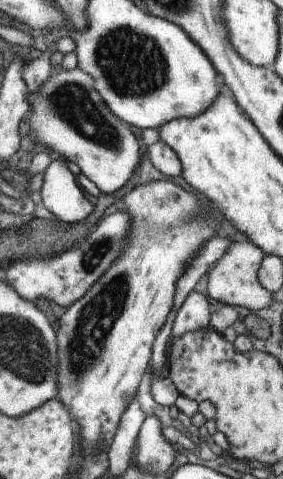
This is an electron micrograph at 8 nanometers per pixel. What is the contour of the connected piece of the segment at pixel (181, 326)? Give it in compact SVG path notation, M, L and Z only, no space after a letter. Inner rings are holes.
M195 291L191 293L189 300L181 305L173 318L171 324L171 338L167 342L167 350L169 349L171 340L175 336L182 336L182 334L193 330L208 328L209 316L211 315L208 307L209 304L204 295Z

